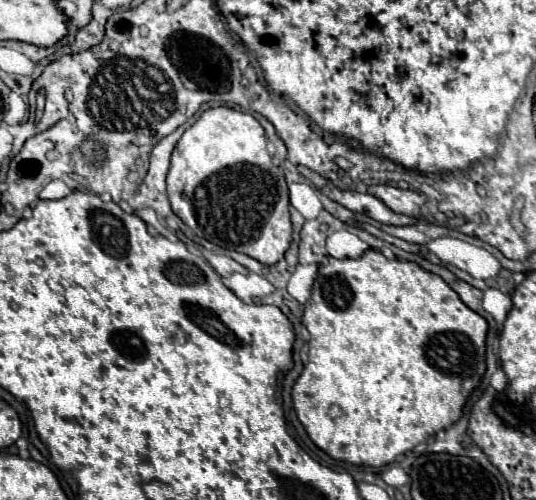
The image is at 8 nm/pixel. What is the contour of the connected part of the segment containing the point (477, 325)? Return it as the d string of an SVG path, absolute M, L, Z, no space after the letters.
M371 248L359 258L343 258L343 260L327 258L327 264L319 266L311 302L305 306L305 312L303 312L303 324L311 334L309 360L301 372L301 376L295 380L295 386L291 392L293 406L295 406L299 422L307 430L309 438L331 458L343 460L349 464L381 468L385 464L391 464L397 456L413 450L417 444L427 442L439 430L447 430L463 416L463 406L465 406L467 398L479 386L479 382L485 374L485 336L487 336L485 318L479 316L477 312L473 312L471 308L467 308L461 302L461 298L457 296L457 292L453 288L449 288L449 284L443 282L443 278L439 278L437 274L423 270L415 262L397 260L397 258L389 260L381 252L371 250Z

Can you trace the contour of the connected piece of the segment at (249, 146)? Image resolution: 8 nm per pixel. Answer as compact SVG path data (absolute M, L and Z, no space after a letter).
M227 106L207 108L179 138L167 172L173 212L199 236L243 252L265 266L283 260L291 244L289 192L281 168L273 168L261 124Z

